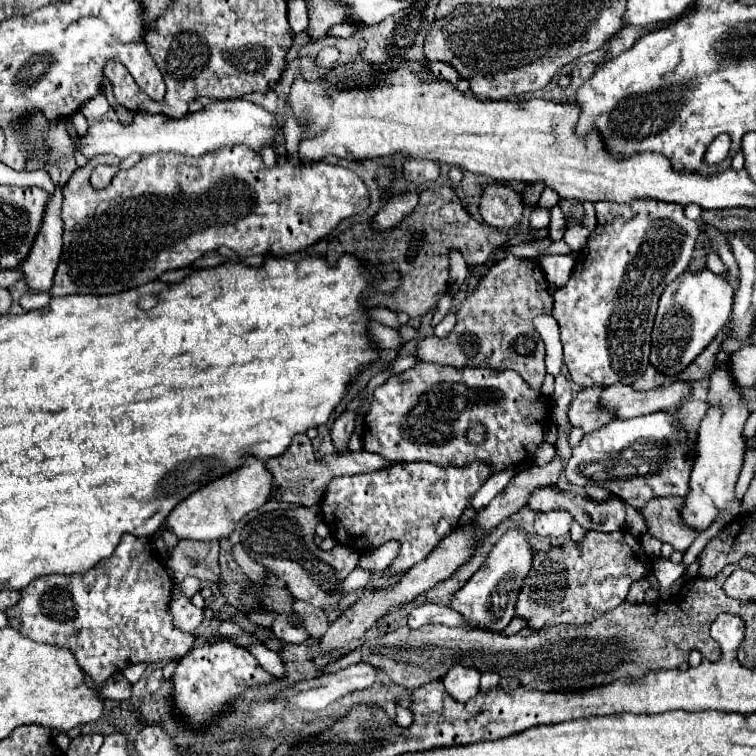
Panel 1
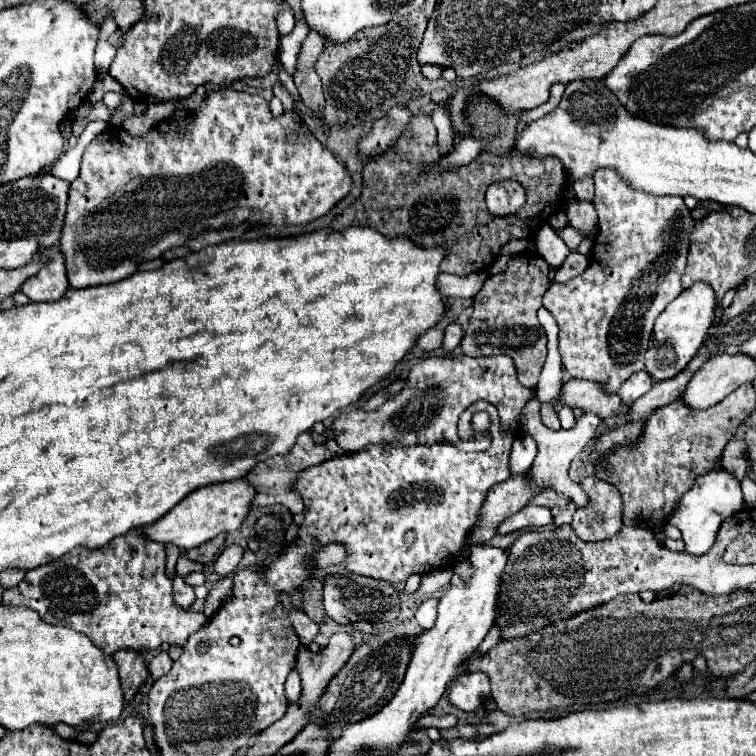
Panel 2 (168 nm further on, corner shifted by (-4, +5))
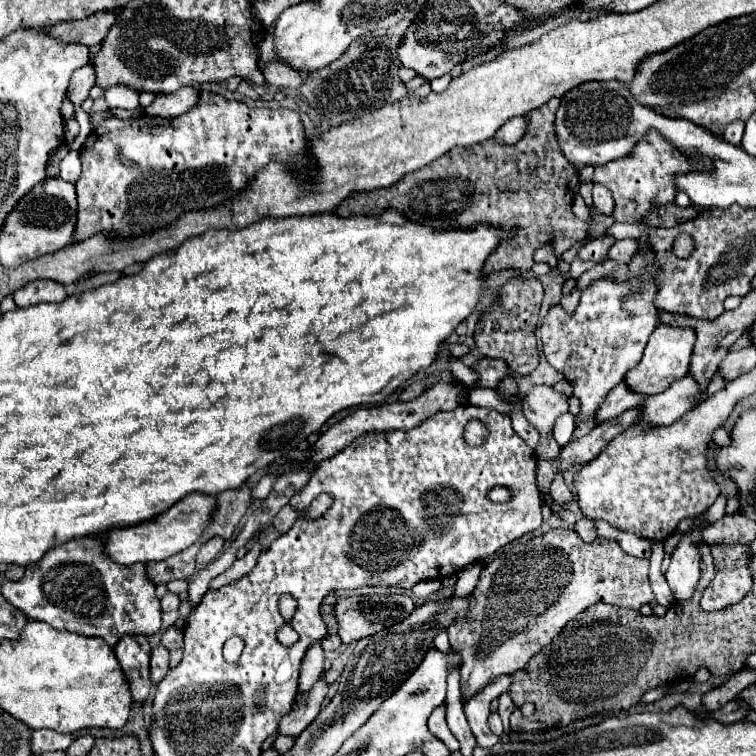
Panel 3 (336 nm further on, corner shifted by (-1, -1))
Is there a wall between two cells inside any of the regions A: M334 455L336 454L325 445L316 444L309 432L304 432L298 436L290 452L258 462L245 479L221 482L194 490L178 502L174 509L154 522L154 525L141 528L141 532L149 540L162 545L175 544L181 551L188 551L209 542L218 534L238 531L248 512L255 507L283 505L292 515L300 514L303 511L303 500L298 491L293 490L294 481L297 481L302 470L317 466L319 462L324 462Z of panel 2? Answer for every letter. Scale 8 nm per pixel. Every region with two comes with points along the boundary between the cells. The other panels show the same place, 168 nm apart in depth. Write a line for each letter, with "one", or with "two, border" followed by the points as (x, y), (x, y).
A: two, border (245, 478), (254, 490), (253, 498), (249, 504), (250, 509)

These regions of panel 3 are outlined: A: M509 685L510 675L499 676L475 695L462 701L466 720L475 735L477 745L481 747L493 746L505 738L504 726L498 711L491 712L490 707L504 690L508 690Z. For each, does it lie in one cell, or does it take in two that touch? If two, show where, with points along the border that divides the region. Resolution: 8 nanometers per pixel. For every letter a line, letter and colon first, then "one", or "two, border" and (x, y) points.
A: two, border (490, 711), (486, 720), (487, 725), (500, 738)

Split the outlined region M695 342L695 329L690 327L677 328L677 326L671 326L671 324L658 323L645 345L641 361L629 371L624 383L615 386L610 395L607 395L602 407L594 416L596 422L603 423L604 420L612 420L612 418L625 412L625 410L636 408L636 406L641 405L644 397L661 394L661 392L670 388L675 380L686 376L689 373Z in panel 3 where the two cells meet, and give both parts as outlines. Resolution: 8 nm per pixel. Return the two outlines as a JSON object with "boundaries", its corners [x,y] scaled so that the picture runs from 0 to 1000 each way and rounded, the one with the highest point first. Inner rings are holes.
{"boundaries":[[[[870,427],[853,456],[848,478],[832,491],[825,507],[829,507],[835,517],[848,520],[852,525],[874,521],[874,519],[886,513],[893,503],[911,493],[919,452],[919,435],[913,433],[896,434],[896,431],[888,431],[888,429]]],[[[820,507],[808,516],[807,522],[803,522],[802,529],[799,529],[796,538],[792,540],[786,553],[790,560],[810,556],[827,542],[848,536],[851,528],[851,521],[835,517],[829,507]]]]}

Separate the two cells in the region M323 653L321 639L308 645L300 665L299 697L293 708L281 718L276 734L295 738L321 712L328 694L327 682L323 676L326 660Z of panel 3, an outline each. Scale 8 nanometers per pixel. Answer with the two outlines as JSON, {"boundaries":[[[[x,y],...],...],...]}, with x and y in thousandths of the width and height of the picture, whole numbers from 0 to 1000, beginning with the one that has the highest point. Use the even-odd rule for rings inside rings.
{"boundaries":[[[[425,845],[413,848],[402,862],[397,880],[397,893],[394,899],[394,919],[403,921],[422,896],[429,892],[429,861],[425,854]]],[[[427,893],[417,902],[410,915],[396,921],[385,939],[372,950],[366,970],[372,974],[396,974],[417,952],[426,939],[433,922],[433,902]]]]}

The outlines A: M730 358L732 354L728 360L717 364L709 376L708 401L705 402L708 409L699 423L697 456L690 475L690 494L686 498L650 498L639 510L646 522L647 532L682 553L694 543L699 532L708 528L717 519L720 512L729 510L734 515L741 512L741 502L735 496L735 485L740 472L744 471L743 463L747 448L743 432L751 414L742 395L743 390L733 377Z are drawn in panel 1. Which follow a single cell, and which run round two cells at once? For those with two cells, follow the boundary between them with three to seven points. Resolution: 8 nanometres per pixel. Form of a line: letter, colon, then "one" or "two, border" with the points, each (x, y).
A: two, border (685, 498), (685, 502), (679, 509), (679, 516), (689, 526), (699, 531)

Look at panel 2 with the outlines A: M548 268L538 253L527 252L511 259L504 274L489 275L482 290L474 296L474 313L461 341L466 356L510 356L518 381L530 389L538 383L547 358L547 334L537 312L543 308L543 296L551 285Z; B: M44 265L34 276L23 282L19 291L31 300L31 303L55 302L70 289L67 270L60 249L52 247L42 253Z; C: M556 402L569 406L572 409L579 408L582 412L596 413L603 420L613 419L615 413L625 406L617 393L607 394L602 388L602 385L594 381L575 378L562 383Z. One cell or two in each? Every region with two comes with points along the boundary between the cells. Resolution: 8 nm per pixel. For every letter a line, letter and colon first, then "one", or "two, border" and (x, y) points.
A: one
B: one
C: one

